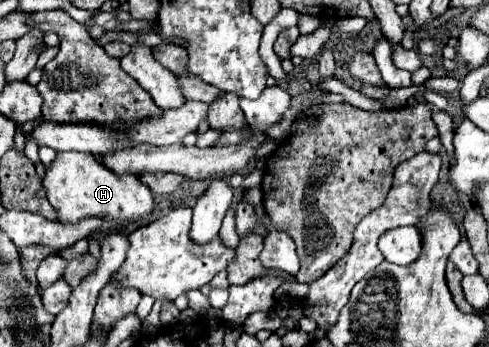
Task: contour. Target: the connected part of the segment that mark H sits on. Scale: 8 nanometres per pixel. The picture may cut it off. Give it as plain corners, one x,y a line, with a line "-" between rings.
62,152
56,156
52,168
46,170
42,180
50,204
58,210
58,218
64,224
78,224
84,218
102,218
104,222
136,222
148,218
156,204
150,188
138,180
138,176
122,174
116,176
112,170
106,170
98,158
92,154

